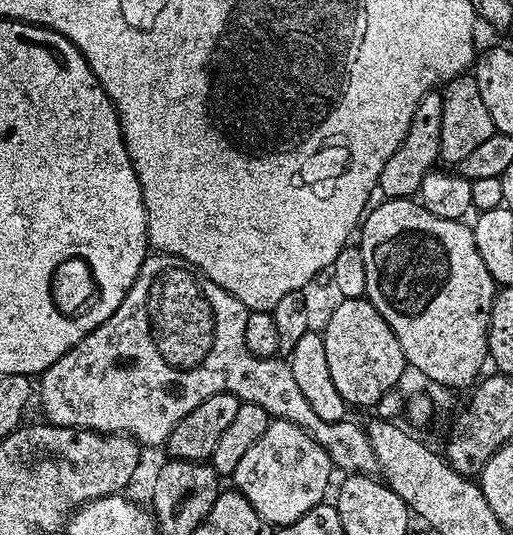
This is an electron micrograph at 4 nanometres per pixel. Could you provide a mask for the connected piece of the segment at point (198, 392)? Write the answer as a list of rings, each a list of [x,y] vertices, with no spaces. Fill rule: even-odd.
[[[160,253],[150,254],[146,258],[145,264],[139,269],[139,277],[135,277],[127,297],[123,297],[123,305],[119,305],[119,309],[115,309],[109,314],[107,321],[103,321],[95,330],[87,333],[87,337],[83,337],[83,341],[79,341],[79,345],[75,345],[67,353],[63,353],[63,357],[59,357],[59,361],[55,361],[55,365],[51,365],[40,376],[41,411],[45,414],[42,416],[55,427],[77,427],[80,431],[98,431],[100,435],[129,435],[131,438],[136,439],[142,448],[149,449],[149,447],[159,446],[160,443],[161,446],[168,444],[171,429],[175,429],[175,425],[179,425],[179,421],[183,421],[183,417],[187,417],[187,413],[191,413],[191,409],[203,405],[203,401],[207,401],[207,397],[215,397],[215,393],[231,393],[243,403],[259,405],[261,408],[267,409],[267,413],[273,419],[286,419],[295,425],[299,425],[319,445],[323,445],[323,449],[331,457],[334,468],[338,472],[373,475],[378,470],[377,458],[375,457],[375,451],[371,449],[365,427],[362,424],[352,423],[352,418],[349,417],[342,419],[339,423],[323,421],[311,409],[310,402],[303,397],[302,390],[296,384],[294,374],[291,373],[291,365],[288,361],[281,357],[272,359],[255,357],[251,353],[251,349],[247,349],[245,330],[247,329],[248,316],[249,311],[235,296],[224,291],[219,285],[215,285],[215,281],[211,281],[202,271],[197,270],[185,259]]]

